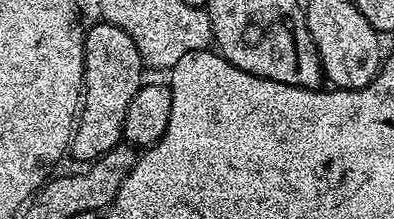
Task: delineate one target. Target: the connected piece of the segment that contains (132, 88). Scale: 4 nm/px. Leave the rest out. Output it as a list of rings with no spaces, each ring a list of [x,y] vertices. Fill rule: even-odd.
[[[97,23],[84,33],[84,75],[82,76],[82,100],[80,112],[76,118],[76,128],[72,138],[72,157],[85,163],[93,163],[104,156],[112,147],[123,140],[122,128],[128,103],[132,95],[140,91],[144,83],[142,69],[144,62],[132,35],[115,25]]]

